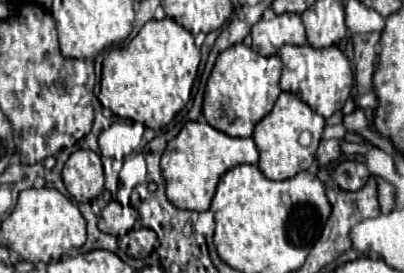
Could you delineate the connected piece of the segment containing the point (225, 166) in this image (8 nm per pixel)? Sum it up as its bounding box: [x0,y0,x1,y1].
[162,121,258,211]

